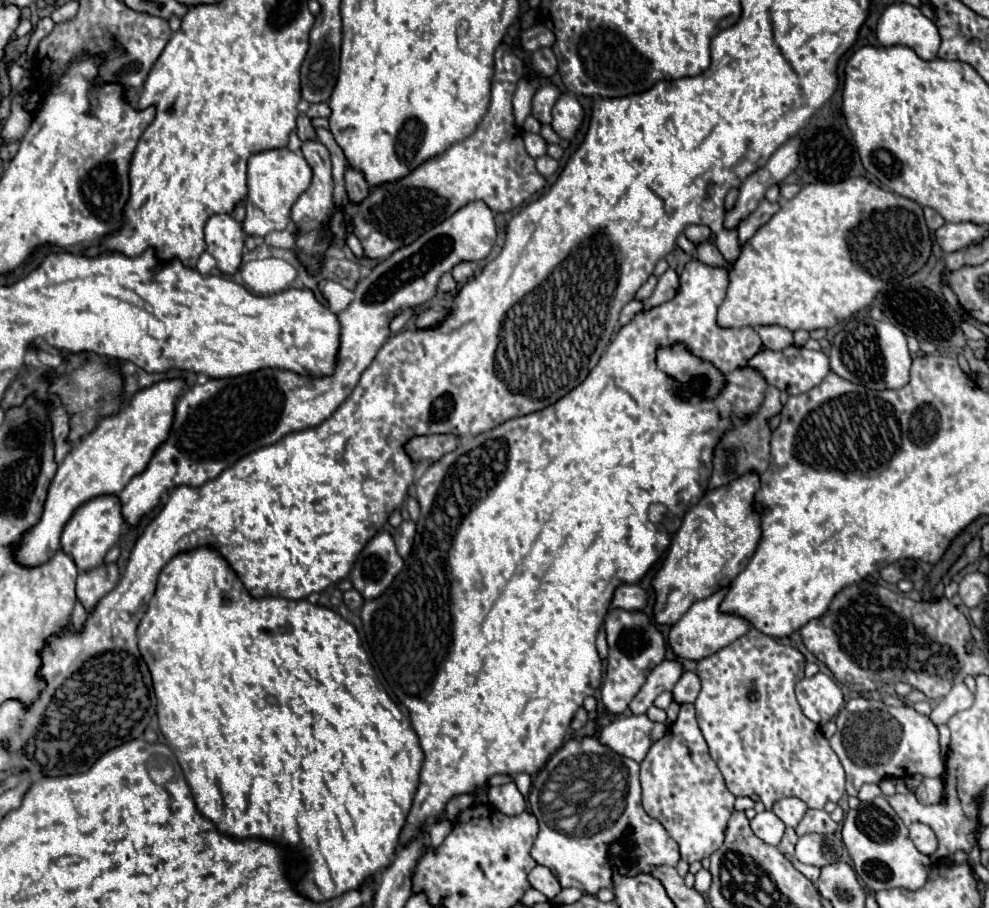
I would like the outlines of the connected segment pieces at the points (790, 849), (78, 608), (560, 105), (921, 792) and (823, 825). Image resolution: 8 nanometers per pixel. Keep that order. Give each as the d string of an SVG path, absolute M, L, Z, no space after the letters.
M786 828L786 834L784 834L784 838L779 844L779 849L785 854L794 854L796 840L798 840L796 832L792 828Z
M77 601L71 615L71 625L73 629L77 632L81 632L83 630L83 626L86 619L87 612L86 610L84 610L82 604L79 601Z
M562 94L558 102L552 108L552 128L558 132L560 138L570 140L578 132L582 120L584 120L584 108L572 94Z
M924 778L914 794L922 804L936 804L942 800L944 784L940 778Z
M808 810L804 820L796 826L798 836L802 836L804 832L822 832L822 834L832 834L836 832L838 824L830 818L830 814L826 810Z

